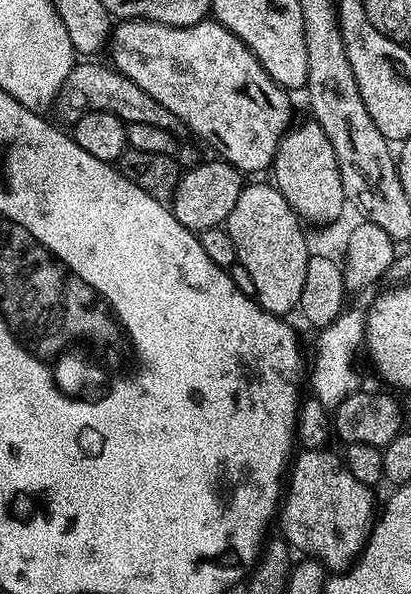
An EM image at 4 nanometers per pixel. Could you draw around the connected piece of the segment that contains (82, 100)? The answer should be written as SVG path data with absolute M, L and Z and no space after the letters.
M101 61L74 62L71 73L67 73L67 81L63 81L55 104L55 111L58 111L63 118L69 119L68 121L76 121L87 113L102 111L119 117L126 125L130 123L159 125L159 129L167 129L172 132L176 132L182 126L181 119L175 117L175 113L171 113L171 109L159 105L159 101L155 101L155 97L151 97L151 93L139 89L139 85L135 85L135 81L123 77L113 70L112 66L105 64L104 67L103 64L97 62Z

